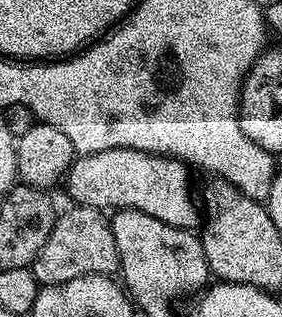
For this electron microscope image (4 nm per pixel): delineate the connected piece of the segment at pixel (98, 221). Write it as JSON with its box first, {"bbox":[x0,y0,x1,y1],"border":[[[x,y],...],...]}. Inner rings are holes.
{"bbox":[32,206,119,286],"border":[[[70,206],[66,213],[59,215],[52,226],[52,234],[48,234],[48,242],[44,242],[44,250],[36,254],[32,265],[34,277],[42,286],[56,286],[60,282],[72,282],[72,278],[81,276],[110,276],[119,271],[116,238],[110,229],[107,213],[101,208],[80,208]]]}

